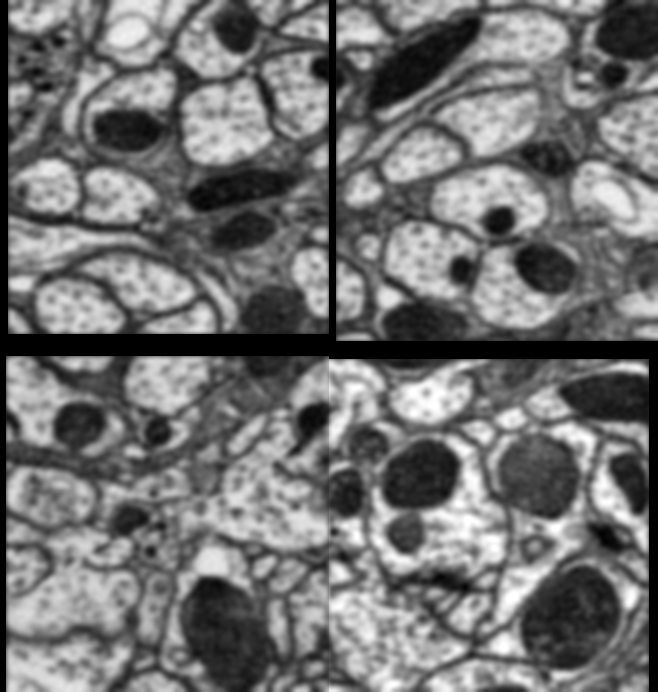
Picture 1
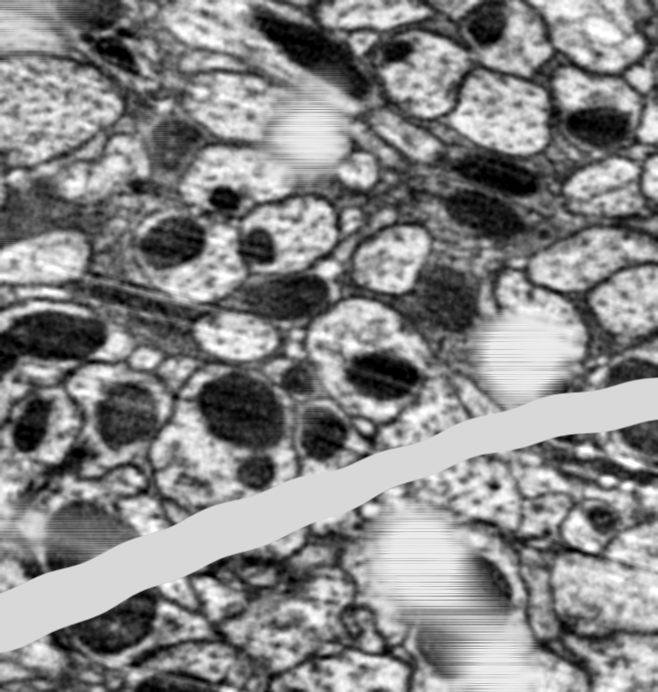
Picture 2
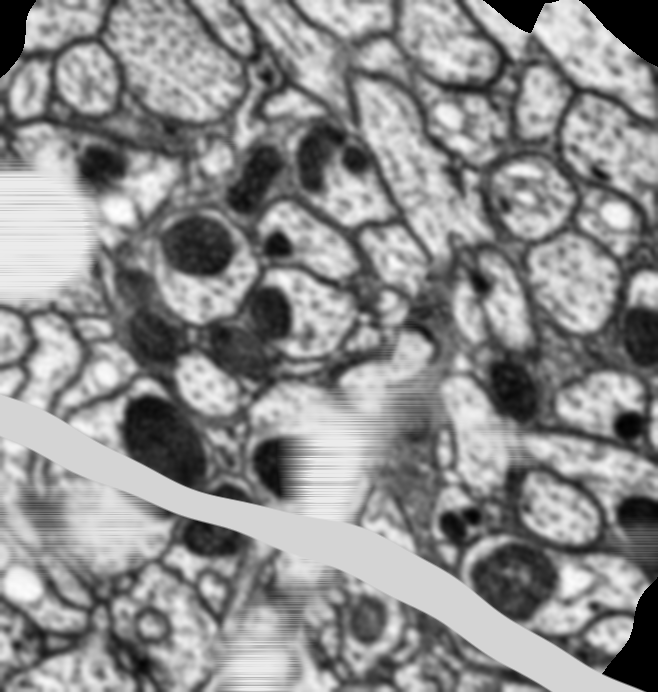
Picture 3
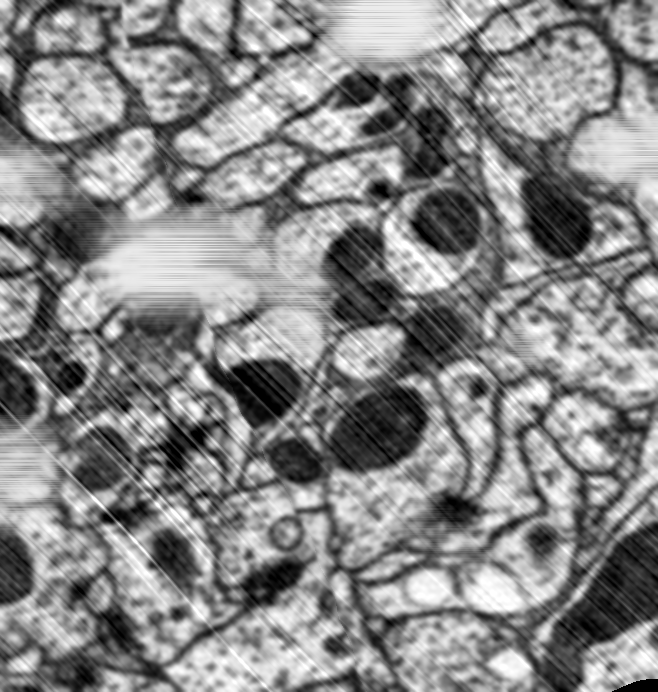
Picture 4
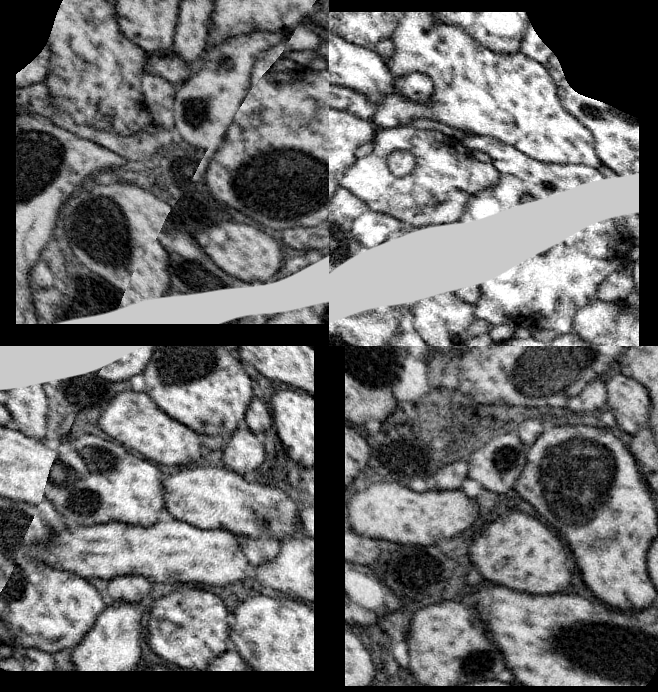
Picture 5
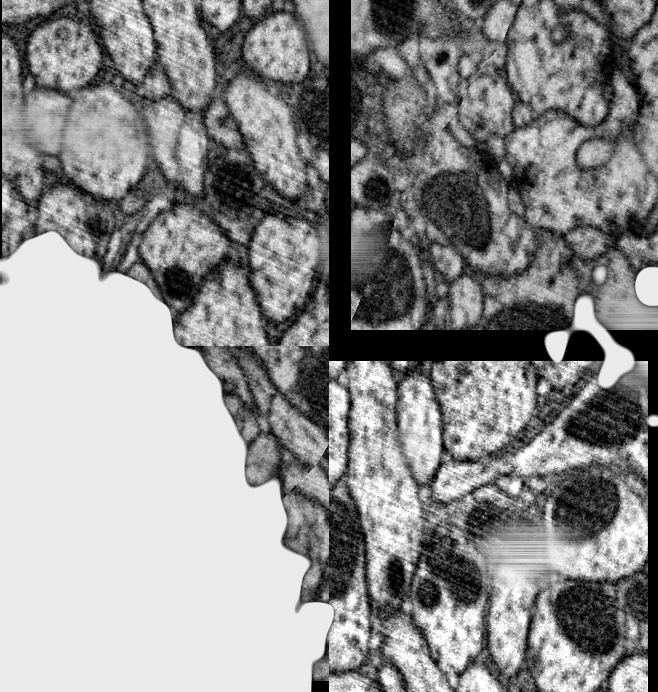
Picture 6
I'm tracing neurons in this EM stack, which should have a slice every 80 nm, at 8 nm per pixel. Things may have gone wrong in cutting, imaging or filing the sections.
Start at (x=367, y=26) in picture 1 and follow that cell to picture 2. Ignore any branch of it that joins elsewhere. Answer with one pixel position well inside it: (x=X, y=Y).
(x=353, y=7)

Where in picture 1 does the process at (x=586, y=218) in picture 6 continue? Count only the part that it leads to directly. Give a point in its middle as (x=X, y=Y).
(x=215, y=615)

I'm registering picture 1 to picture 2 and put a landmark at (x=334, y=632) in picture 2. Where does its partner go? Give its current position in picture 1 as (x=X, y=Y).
(x=340, y=658)

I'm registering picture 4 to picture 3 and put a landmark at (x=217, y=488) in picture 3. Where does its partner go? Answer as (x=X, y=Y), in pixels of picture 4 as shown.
(x=310, y=443)

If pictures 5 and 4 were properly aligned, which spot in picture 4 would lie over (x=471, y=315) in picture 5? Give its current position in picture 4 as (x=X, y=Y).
(x=184, y=493)

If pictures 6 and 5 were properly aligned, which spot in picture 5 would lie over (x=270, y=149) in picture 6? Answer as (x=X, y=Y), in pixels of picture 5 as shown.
(x=411, y=518)

